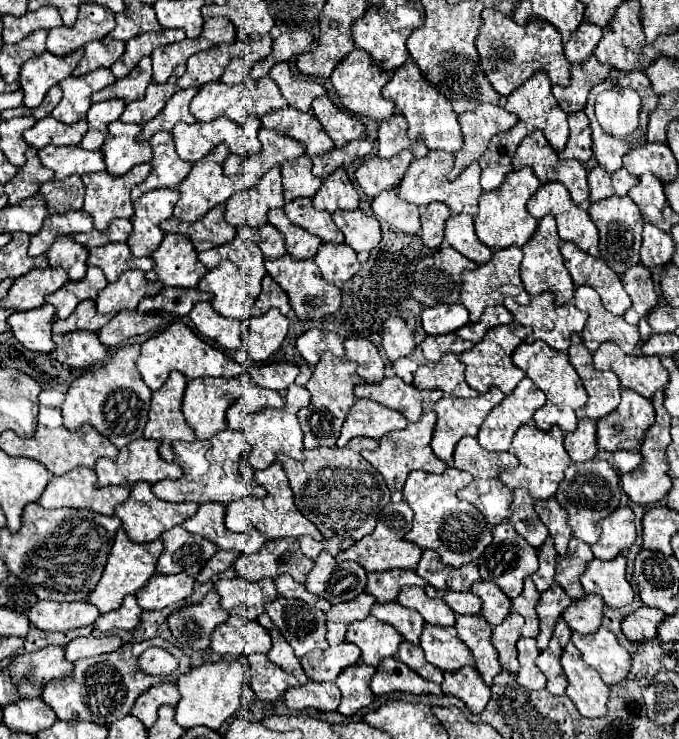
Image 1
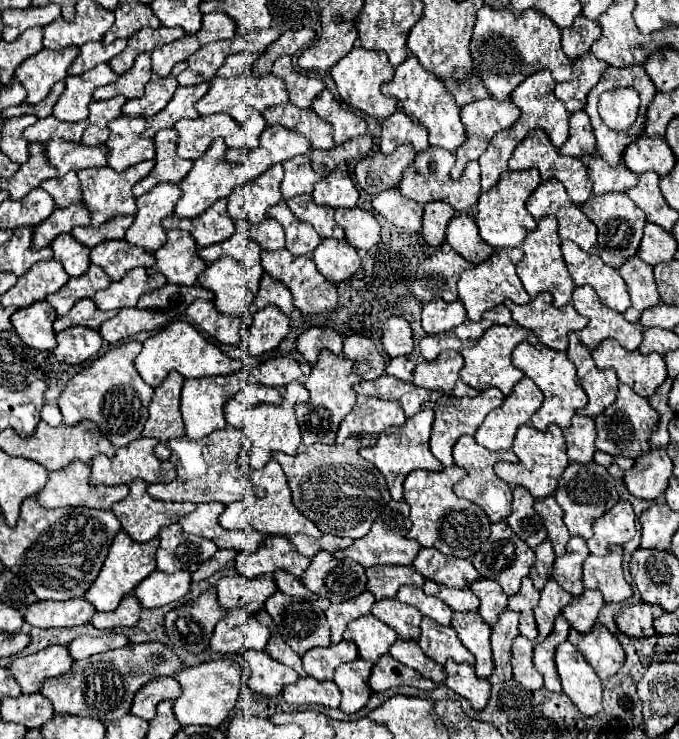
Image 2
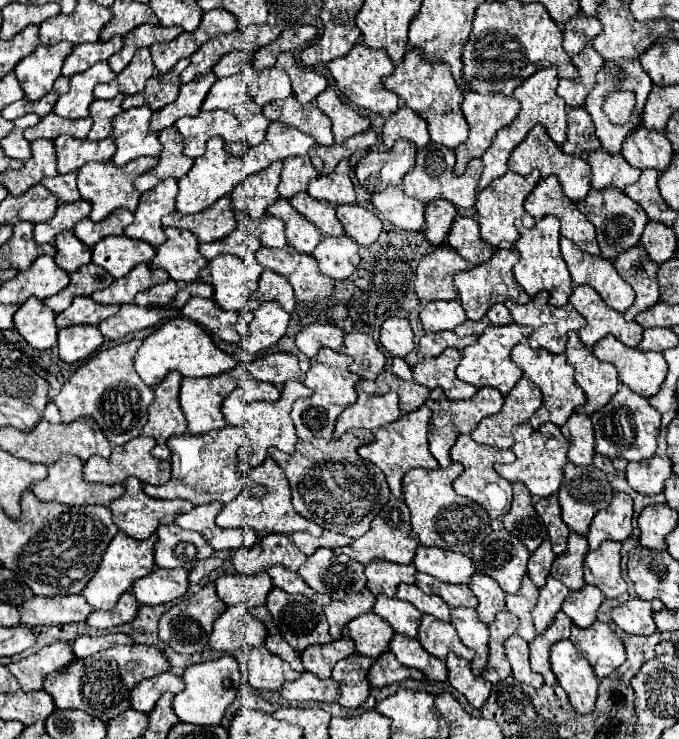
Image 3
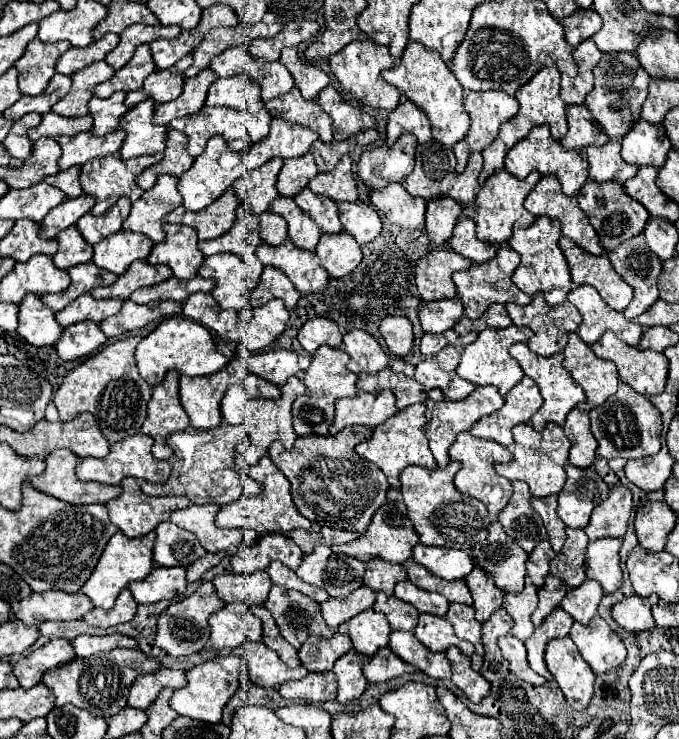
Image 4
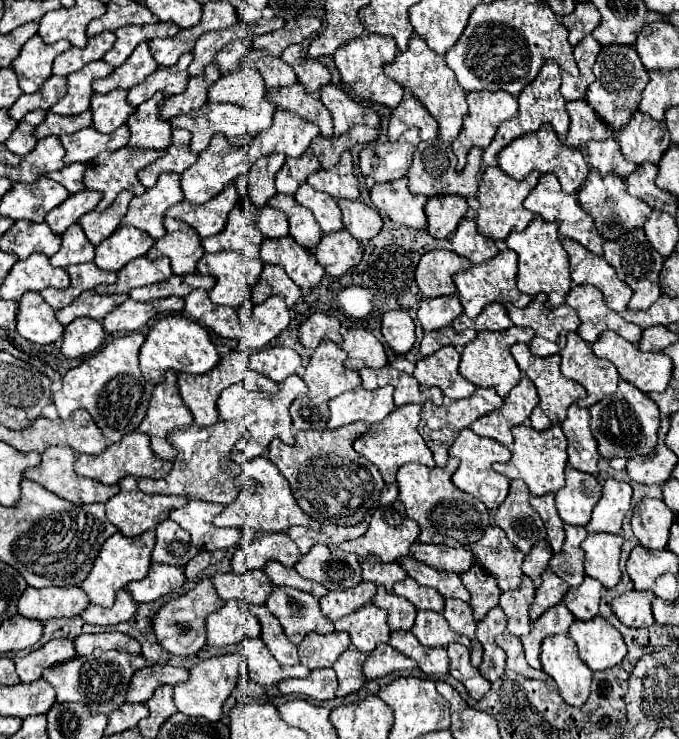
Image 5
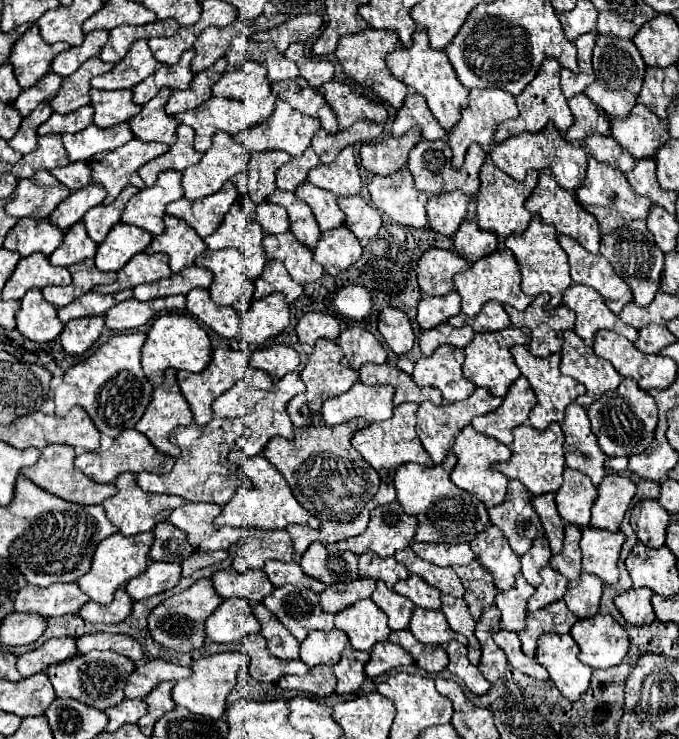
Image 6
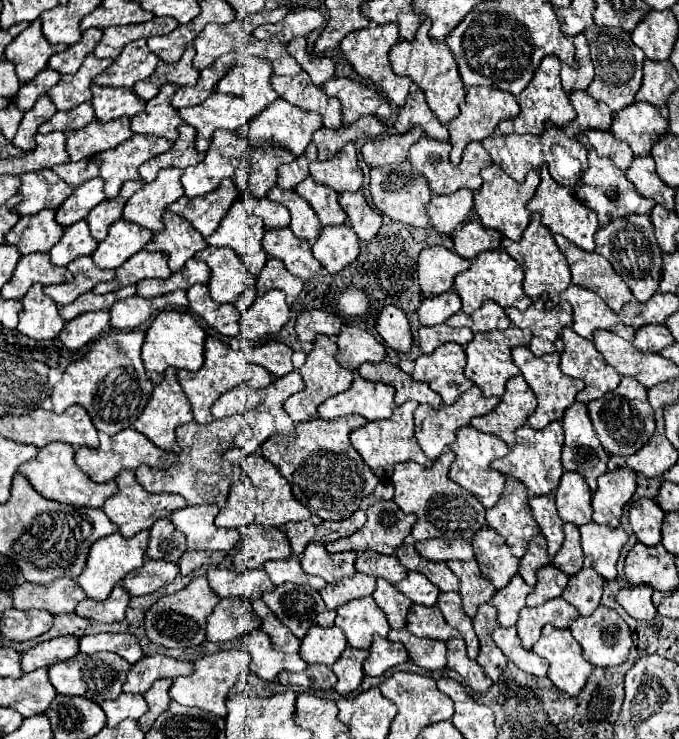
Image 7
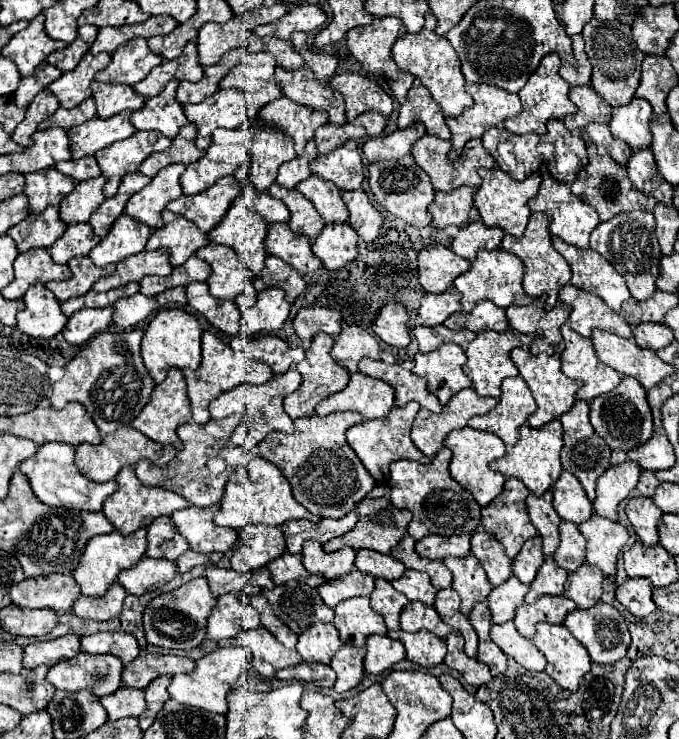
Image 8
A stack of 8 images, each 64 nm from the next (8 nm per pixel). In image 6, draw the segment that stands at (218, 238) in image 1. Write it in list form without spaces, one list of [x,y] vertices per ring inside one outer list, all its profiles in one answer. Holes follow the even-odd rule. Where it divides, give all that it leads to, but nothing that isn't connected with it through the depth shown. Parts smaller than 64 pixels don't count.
[[[226,182],[218,192],[200,198],[200,200],[186,200],[180,198],[172,204],[166,206],[166,214],[172,214],[184,222],[188,222],[202,238],[206,238],[208,234],[212,234],[224,214],[230,210],[230,206],[236,202],[238,198],[238,190],[234,186],[234,182]]]

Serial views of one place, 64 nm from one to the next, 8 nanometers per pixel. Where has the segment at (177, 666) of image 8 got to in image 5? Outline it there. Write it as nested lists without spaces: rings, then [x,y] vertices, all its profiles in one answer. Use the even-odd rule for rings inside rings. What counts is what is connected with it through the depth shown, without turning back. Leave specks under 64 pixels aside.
[[[154,664],[154,666],[146,666],[140,668],[128,686],[128,694],[126,694],[126,702],[146,702],[148,698],[152,698],[154,690],[160,688],[162,684],[172,684],[176,686],[178,682],[188,680],[190,672],[186,668],[174,668],[168,664]]]

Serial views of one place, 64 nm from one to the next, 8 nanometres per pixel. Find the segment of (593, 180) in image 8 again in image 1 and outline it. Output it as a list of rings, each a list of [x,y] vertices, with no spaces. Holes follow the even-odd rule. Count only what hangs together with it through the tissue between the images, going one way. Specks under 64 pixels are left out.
[[[610,196],[608,200],[600,200],[596,204],[588,204],[588,214],[598,226],[600,232],[600,254],[602,260],[618,274],[622,274],[626,268],[640,264],[640,246],[642,246],[642,226],[644,220],[640,216],[640,208],[632,204],[628,196]]]

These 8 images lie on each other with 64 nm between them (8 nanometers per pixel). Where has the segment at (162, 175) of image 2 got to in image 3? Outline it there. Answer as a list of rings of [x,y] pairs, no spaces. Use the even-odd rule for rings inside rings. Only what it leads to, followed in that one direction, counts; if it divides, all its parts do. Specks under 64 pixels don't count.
[[[166,128],[160,132],[160,142],[162,142],[162,154],[160,154],[160,162],[148,170],[146,174],[138,176],[134,180],[134,186],[138,188],[138,192],[146,192],[152,190],[158,182],[162,182],[164,178],[176,178],[180,180],[184,174],[188,174],[188,170],[192,168],[194,160],[182,154],[182,136],[180,132],[176,132],[176,128]]]

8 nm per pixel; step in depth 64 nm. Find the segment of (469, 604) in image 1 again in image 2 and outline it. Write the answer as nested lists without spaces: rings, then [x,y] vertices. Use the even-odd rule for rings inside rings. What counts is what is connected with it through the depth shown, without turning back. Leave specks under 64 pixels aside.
[[[426,580],[422,590],[428,596],[436,596],[444,600],[452,610],[456,612],[476,612],[478,610],[478,598],[470,590],[460,590],[460,588],[448,588],[442,584],[436,584],[432,580]]]

